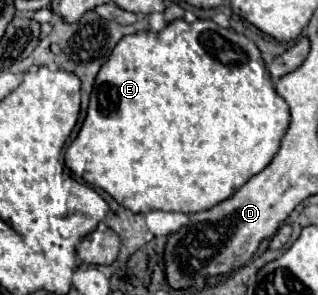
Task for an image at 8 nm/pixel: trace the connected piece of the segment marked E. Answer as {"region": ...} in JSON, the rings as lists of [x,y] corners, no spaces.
{"region":[[[176,19],[176,21],[168,23],[166,29],[162,29],[160,33],[144,31],[144,33],[126,35],[112,49],[112,55],[108,57],[108,61],[104,63],[104,67],[100,67],[100,73],[96,75],[96,87],[90,95],[88,115],[86,115],[76,139],[68,145],[66,155],[64,155],[64,163],[76,177],[84,179],[88,185],[104,189],[122,207],[126,207],[134,213],[146,213],[148,231],[156,237],[162,237],[162,235],[172,235],[180,227],[184,227],[184,223],[188,223],[186,215],[212,209],[214,205],[230,199],[236,189],[240,189],[250,177],[260,173],[272,161],[272,157],[278,153],[280,141],[282,141],[288,125],[290,125],[288,105],[284,103],[284,99],[280,99],[280,95],[276,95],[274,83],[264,67],[260,51],[248,37],[236,33],[234,29],[222,29],[210,19],[196,19],[194,23],[186,23],[184,19]]]}

